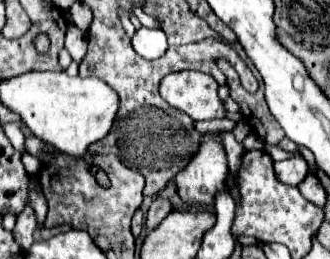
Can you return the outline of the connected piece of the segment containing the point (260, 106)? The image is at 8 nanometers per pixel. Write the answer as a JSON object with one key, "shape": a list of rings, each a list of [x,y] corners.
{"shape":[[[216,62],[216,64],[226,74],[230,96],[240,106],[244,120],[252,126],[252,130],[256,134],[262,136],[260,138],[262,142],[278,144],[284,138],[284,134],[282,134],[282,128],[278,126],[278,122],[274,122],[274,118],[270,118],[270,110],[266,110],[266,102],[264,102],[264,94],[262,94],[262,84],[260,84],[258,92],[250,94],[250,92],[246,92],[242,88],[236,70],[228,62]]]}

